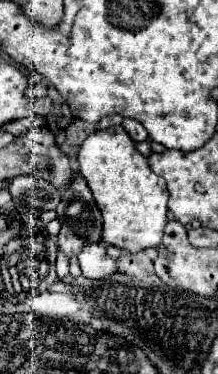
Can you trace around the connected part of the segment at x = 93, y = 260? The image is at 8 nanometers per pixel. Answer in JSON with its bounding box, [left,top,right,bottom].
[79,244,117,280]

